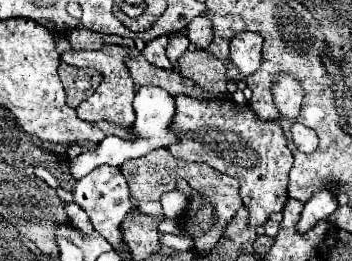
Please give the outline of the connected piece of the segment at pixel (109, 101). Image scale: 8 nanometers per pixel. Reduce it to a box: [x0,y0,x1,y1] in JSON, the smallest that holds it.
[61,46,135,128]

